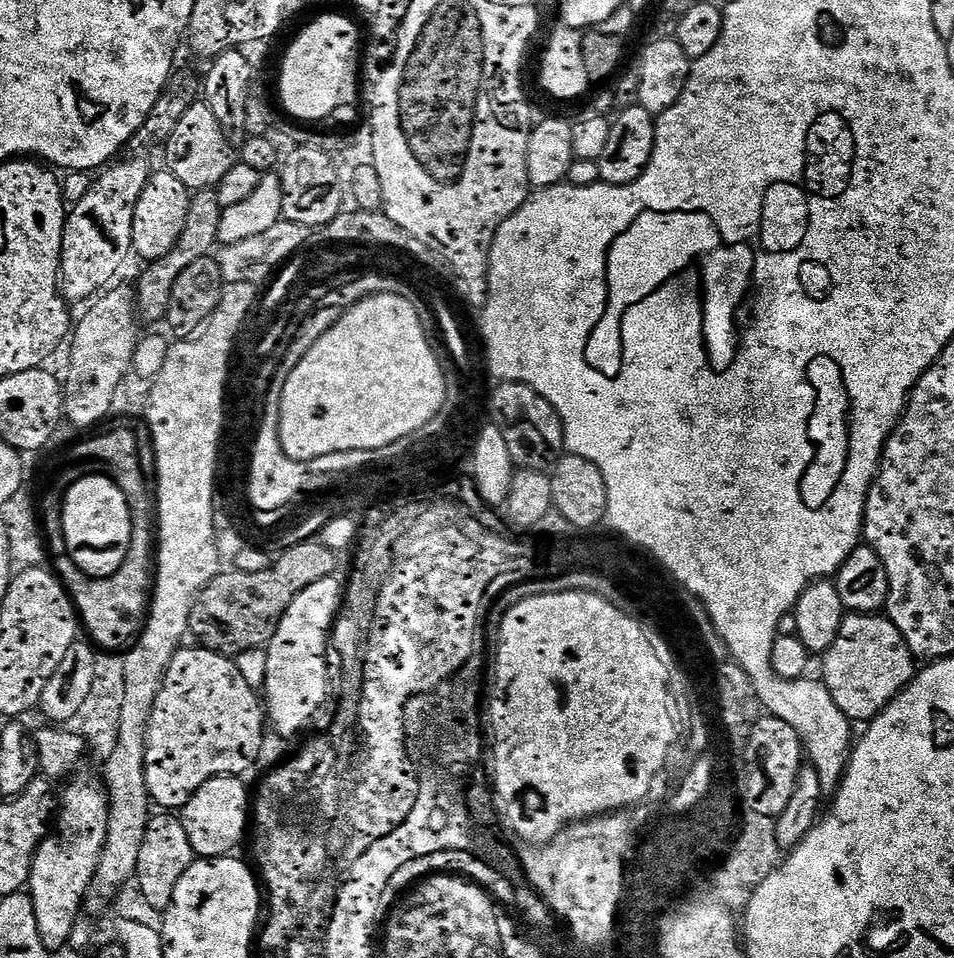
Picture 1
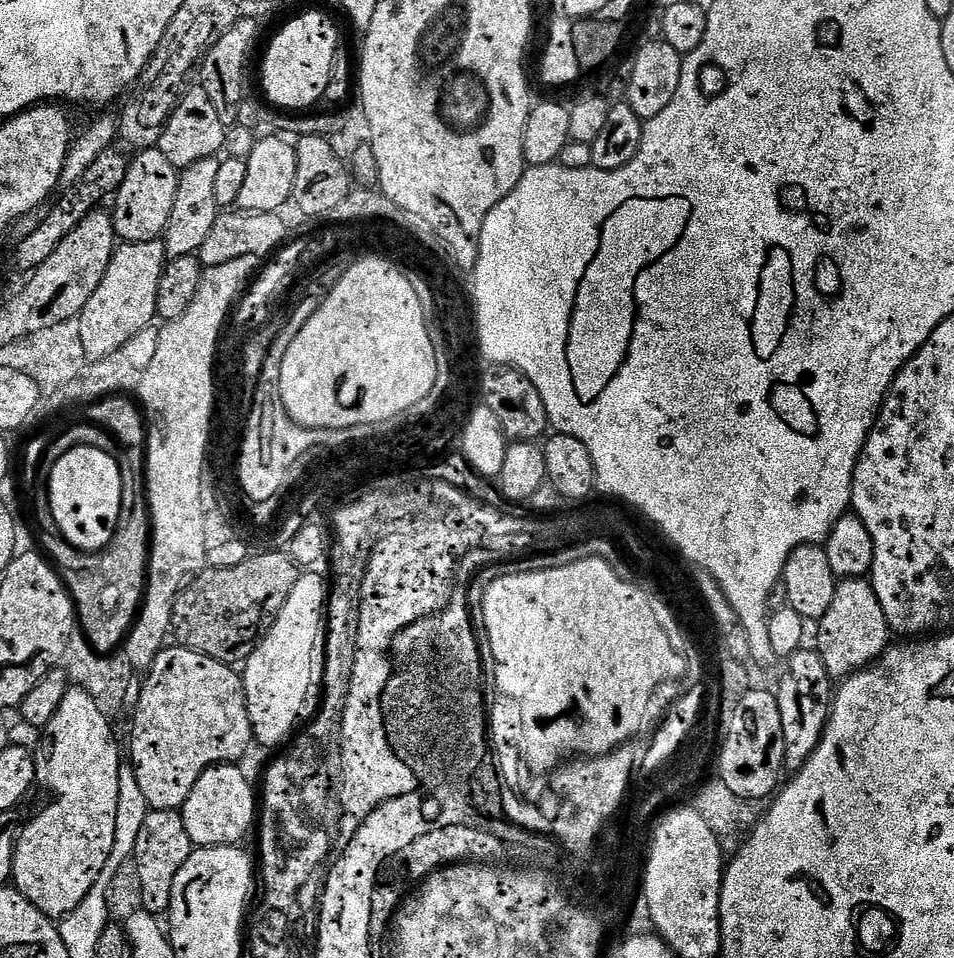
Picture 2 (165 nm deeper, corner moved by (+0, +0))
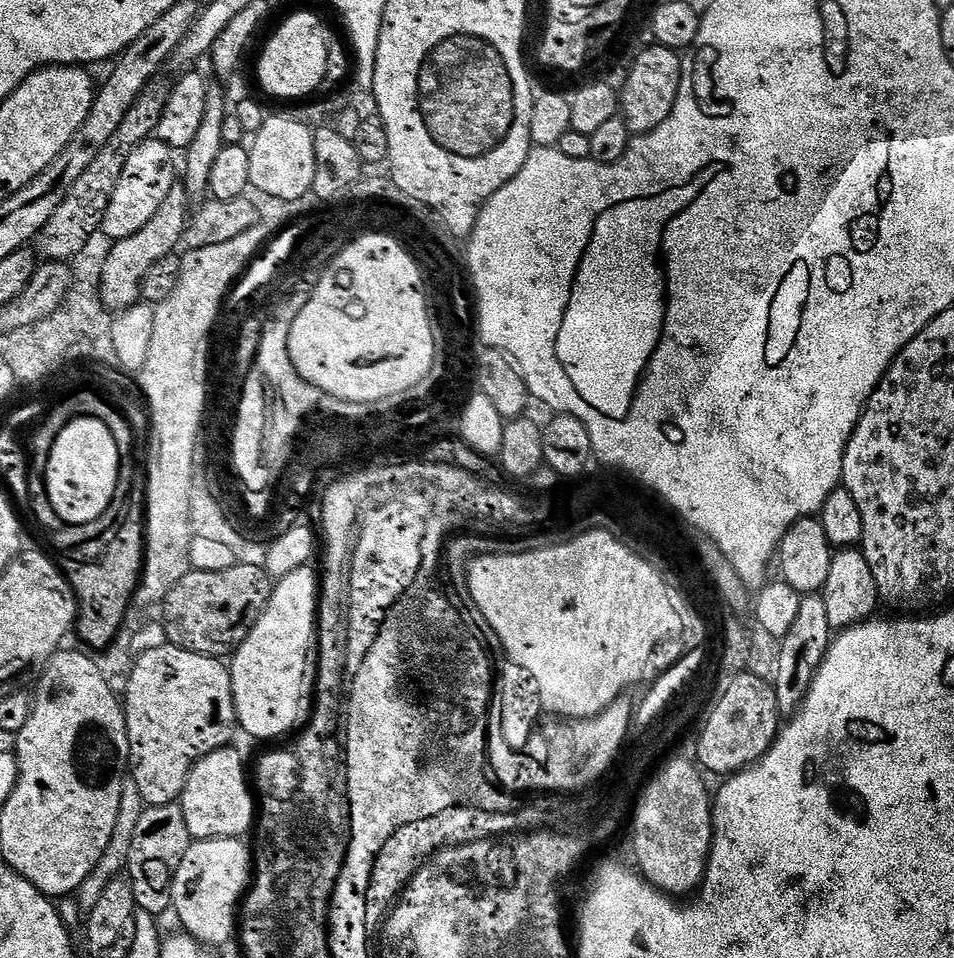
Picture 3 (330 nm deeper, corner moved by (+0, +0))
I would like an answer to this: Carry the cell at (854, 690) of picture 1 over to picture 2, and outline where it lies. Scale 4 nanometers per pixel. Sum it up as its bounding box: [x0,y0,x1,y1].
[814,579,890,682]

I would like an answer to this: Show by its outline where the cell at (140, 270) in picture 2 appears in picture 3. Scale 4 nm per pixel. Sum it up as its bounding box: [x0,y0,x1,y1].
[98,182,190,314]

